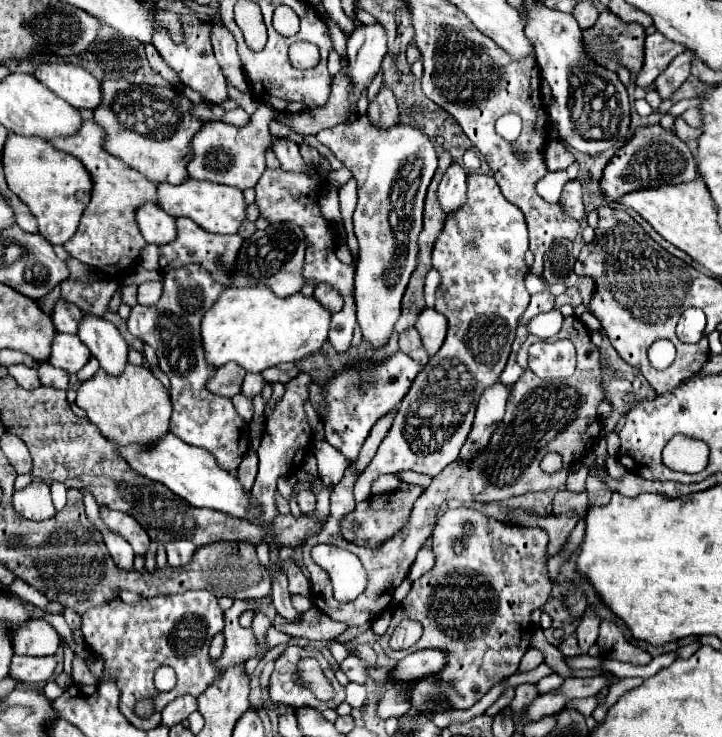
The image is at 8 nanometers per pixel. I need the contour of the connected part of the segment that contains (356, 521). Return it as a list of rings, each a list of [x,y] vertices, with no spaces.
[[[408,486],[406,490],[394,490],[394,492],[386,492],[386,494],[378,494],[362,500],[360,504],[356,504],[356,508],[350,514],[346,514],[340,520],[340,534],[352,544],[378,546],[382,540],[386,540],[406,524],[410,510],[422,492],[424,492],[422,486]]]

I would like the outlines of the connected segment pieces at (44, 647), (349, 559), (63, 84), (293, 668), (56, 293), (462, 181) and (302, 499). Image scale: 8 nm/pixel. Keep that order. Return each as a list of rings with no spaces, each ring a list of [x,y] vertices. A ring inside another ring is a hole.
[[[28,620],[22,628],[14,628],[10,640],[14,644],[14,654],[26,656],[48,656],[60,646],[58,632],[44,620]]]
[[[320,544],[311,552],[316,564],[332,576],[334,596],[338,602],[350,602],[366,588],[366,570],[352,552]]]
[[[40,62],[34,66],[34,78],[70,106],[92,110],[100,104],[100,82],[84,68],[70,62]]]
[[[290,644],[278,658],[276,658],[276,668],[272,672],[270,678],[270,698],[274,704],[282,702],[294,708],[300,706],[312,706],[318,708],[320,712],[326,708],[336,708],[342,700],[344,700],[344,686],[340,686],[336,680],[330,680],[334,684],[334,692],[336,696],[328,702],[318,700],[308,688],[304,688],[300,684],[300,676],[298,676],[298,662],[302,658],[308,658],[310,652]]]
[[[58,285],[38,301],[40,308],[42,308],[42,310],[44,310],[44,312],[46,312],[47,314],[51,312],[56,300],[60,298],[60,291],[61,287]]]
[[[450,164],[438,186],[438,200],[444,212],[454,212],[466,202],[466,170],[460,164]]]
[[[300,490],[300,492],[296,494],[296,502],[298,502],[298,506],[300,506],[300,510],[302,510],[304,514],[310,514],[310,512],[314,510],[316,496],[312,494],[312,490]]]

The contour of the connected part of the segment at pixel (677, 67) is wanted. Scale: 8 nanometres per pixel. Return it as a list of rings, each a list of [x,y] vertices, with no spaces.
[[[686,50],[680,56],[676,56],[670,66],[656,78],[656,90],[662,98],[668,98],[688,76],[690,76],[690,68],[692,68],[692,60],[694,60],[694,52]]]

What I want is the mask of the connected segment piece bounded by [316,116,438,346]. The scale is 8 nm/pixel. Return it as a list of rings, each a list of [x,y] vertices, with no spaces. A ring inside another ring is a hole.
[[[358,116],[354,124],[338,124],[334,128],[320,130],[316,138],[324,146],[328,146],[332,154],[358,178],[358,206],[354,210],[354,234],[358,238],[354,298],[362,336],[374,346],[382,346],[394,330],[394,322],[400,316],[402,294],[418,264],[418,234],[422,232],[424,196],[438,166],[436,150],[432,140],[428,140],[428,136],[424,136],[414,126],[398,124],[390,130],[380,130],[374,128],[366,116]]]

